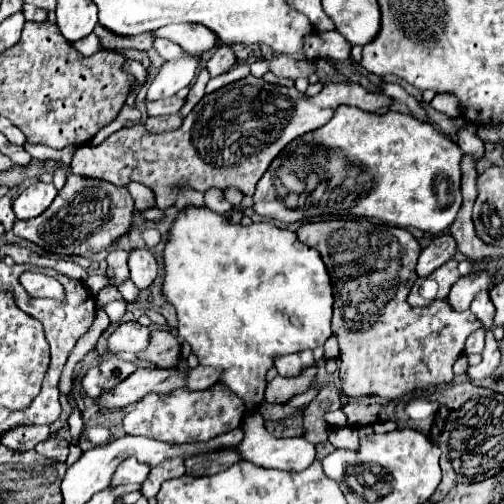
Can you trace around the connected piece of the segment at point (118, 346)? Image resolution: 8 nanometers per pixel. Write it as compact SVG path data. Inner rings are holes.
M125 322L121 324L109 338L107 338L107 348L111 356L133 356L139 354L141 350L147 348L149 344L149 328L141 326L137 322Z

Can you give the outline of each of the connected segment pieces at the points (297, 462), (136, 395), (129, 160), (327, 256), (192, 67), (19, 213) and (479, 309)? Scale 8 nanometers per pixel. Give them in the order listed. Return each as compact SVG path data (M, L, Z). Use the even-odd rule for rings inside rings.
M249 412L245 414L245 420L241 424L245 438L243 442L237 446L237 450L241 452L243 460L249 460L257 466L265 466L265 468L279 468L279 470L287 470L287 472L301 472L316 459L315 445L307 442L301 436L295 438L275 438L271 432L265 430L263 420L259 418L259 412Z
M137 368L127 380L119 382L117 388L109 388L99 396L97 406L101 414L125 410L127 406L139 402L145 394L169 394L185 386L185 372L177 368Z
M249 74L247 78L205 94L183 120L179 130L151 134L143 124L133 124L113 132L99 146L79 146L71 162L71 172L77 176L107 180L117 186L143 182L153 190L157 208L167 208L175 202L171 190L175 182L191 184L201 192L211 186L221 190L235 186L243 194L253 194L271 160L293 138L323 126L339 104L377 112L383 106L389 106L389 102L389 96L367 92L357 82L325 84L319 94L305 96L297 88L267 84L263 78Z
M327 220L307 222L297 230L307 246L321 252L321 258L333 280L333 336L339 344L341 392L347 398L381 396L401 398L415 390L427 390L453 380L453 364L463 354L467 338L481 328L481 322L469 312L455 312L445 300L433 300L425 308L407 304L407 294L415 282L415 264L421 254L417 238L405 228L373 224L369 220Z
M183 54L179 60L167 62L155 76L153 84L149 86L147 100L161 100L173 96L177 90L185 88L195 78L197 68L199 68L199 56L191 54Z
M37 182L29 188L25 188L13 202L13 212L19 220L31 220L39 214L43 214L49 204L55 200L57 190L53 184Z
M479 292L479 296L475 296L475 300L471 302L471 312L483 322L485 328L491 324L495 308L493 308L493 304L489 300L489 292Z

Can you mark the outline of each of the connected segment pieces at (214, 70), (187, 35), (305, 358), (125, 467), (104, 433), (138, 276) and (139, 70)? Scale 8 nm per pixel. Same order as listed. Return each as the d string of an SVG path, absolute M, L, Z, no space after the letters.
M221 44L215 50L215 54L211 56L211 60L207 62L207 70L211 72L211 76L217 76L217 74L227 72L235 62L237 62L237 58L235 58L233 48L227 48L225 44Z
M171 24L171 26L159 28L155 36L169 38L175 44L179 44L185 52L191 52L191 54L211 52L219 42L215 40L215 34L209 28L203 28L203 24Z
M305 350L299 354L285 354L275 358L275 368L279 370L281 376L299 376L303 368L309 368L313 364L313 352Z
M127 458L115 470L115 476L111 478L111 486L115 488L115 486L125 486L125 484L141 484L145 482L149 470L151 468L147 464L141 464L135 458Z
M95 426L95 428L91 428L91 430L87 430L87 438L93 442L93 444L107 444L109 442L109 430L107 428L103 428L103 426Z
M131 250L129 276L137 288L147 288L157 276L157 260L149 250Z
M127 58L127 60L125 60L123 70L125 70L127 74L133 74L137 80L143 80L143 76L145 76L145 72L147 72L147 70L143 68L143 64L141 64L141 62L131 60L131 58Z

